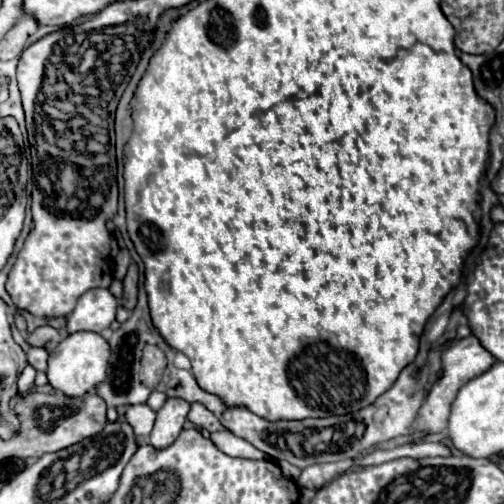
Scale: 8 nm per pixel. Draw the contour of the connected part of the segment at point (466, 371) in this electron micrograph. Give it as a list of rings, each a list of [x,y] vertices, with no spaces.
[[[468,336],[468,338],[462,338],[458,340],[456,344],[452,344],[450,348],[446,348],[442,352],[442,368],[440,368],[440,376],[428,384],[426,388],[426,396],[424,396],[424,402],[422,406],[418,408],[416,412],[416,418],[412,422],[412,428],[414,432],[426,432],[426,434],[438,434],[446,428],[446,422],[448,422],[448,414],[450,414],[450,406],[452,406],[452,398],[456,398],[460,386],[464,386],[464,382],[484,374],[492,364],[494,364],[494,358],[492,354],[488,354],[480,342],[476,342],[476,338]]]

